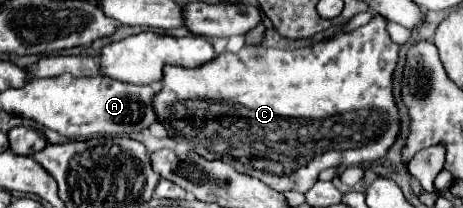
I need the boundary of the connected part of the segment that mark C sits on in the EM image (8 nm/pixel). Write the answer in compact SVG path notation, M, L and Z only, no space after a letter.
M375 16L367 26L361 26L353 32L347 34L337 34L335 38L327 42L317 42L313 46L297 48L297 50L279 50L279 48L263 48L263 50L249 50L249 46L243 46L237 54L223 52L215 56L211 62L205 62L197 68L183 68L183 66L163 66L163 78L161 78L161 90L153 96L153 112L157 120L167 128L169 138L175 142L183 142L189 150L195 154L207 158L207 160L221 160L229 166L233 166L237 172L259 178L265 182L269 188L277 192L287 192L287 190L297 190L297 192L307 192L313 188L317 182L317 176L321 170L331 168L331 166L353 166L357 162L373 162L379 160L389 146L395 142L399 134L399 122L397 122L397 106L395 98L391 94L391 76L397 64L397 54L399 54L399 44L395 44L385 28L385 18Z

